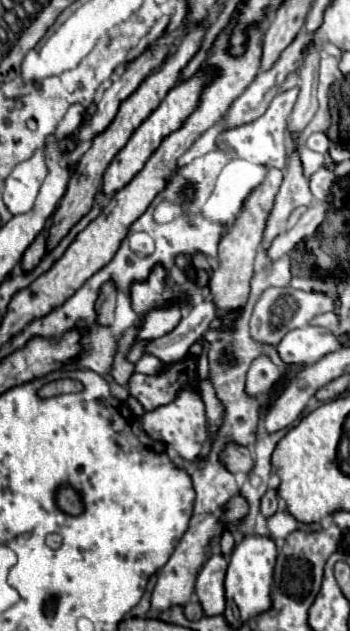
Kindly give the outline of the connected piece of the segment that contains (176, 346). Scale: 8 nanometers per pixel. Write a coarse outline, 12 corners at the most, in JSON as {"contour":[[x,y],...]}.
{"contour":[[211,299],[195,305],[147,353],[165,365],[183,359],[215,319]]}

